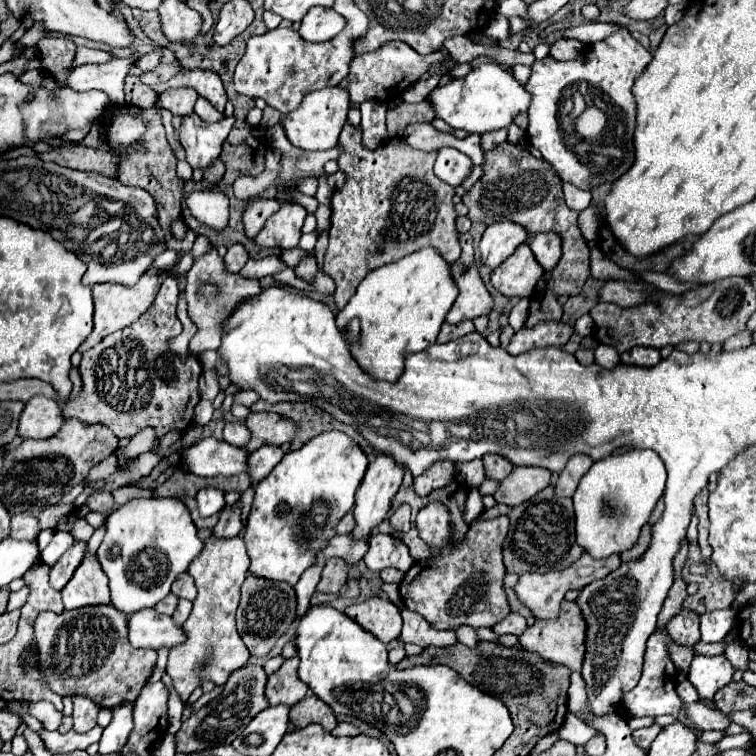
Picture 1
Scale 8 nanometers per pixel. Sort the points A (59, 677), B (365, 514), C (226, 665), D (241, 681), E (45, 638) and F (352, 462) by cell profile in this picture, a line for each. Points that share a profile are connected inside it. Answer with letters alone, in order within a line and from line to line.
A E
B
C
D
F

